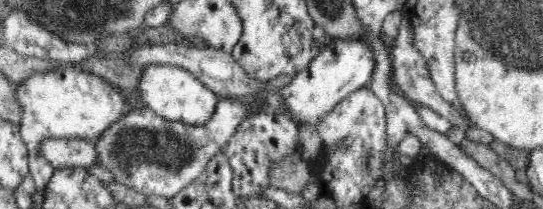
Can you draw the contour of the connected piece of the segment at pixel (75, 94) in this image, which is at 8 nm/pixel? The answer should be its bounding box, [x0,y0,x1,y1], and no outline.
[17,65,129,190]

